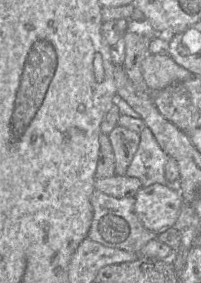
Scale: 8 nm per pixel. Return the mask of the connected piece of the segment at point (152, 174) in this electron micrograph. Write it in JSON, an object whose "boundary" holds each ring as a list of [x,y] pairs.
{"boundary":[[[146,126],[140,133],[140,142],[126,175],[140,179],[142,187],[155,183],[173,187],[177,182],[165,178],[165,165],[169,156],[162,150],[152,131]]]}

